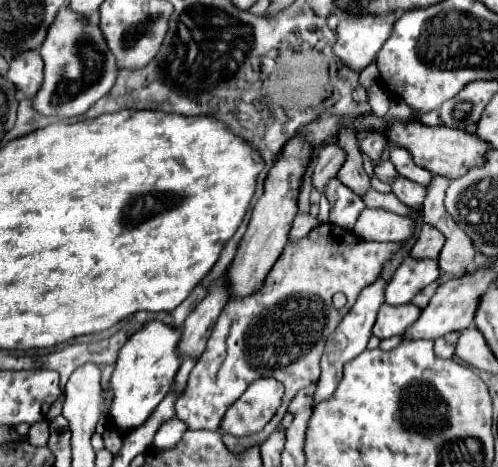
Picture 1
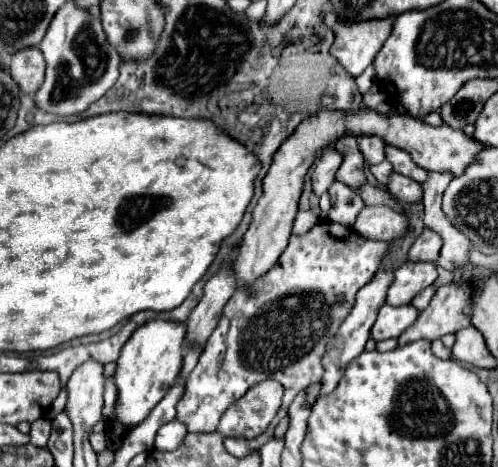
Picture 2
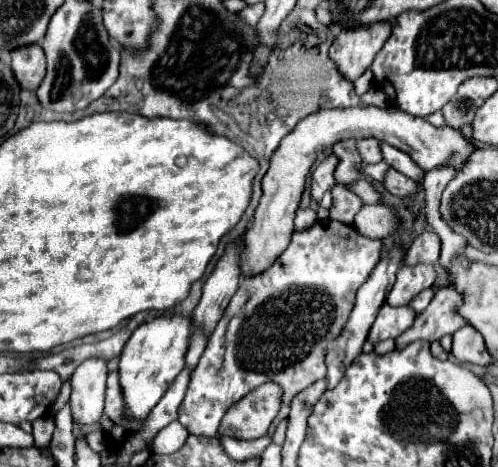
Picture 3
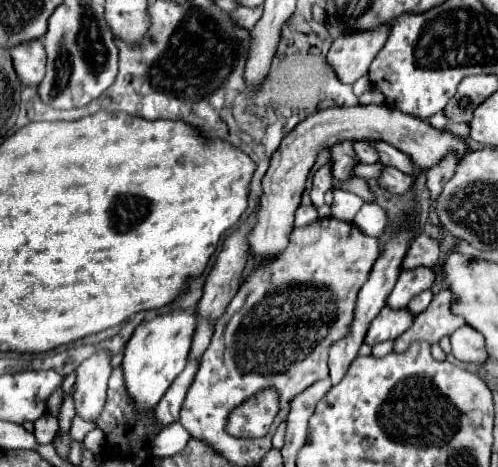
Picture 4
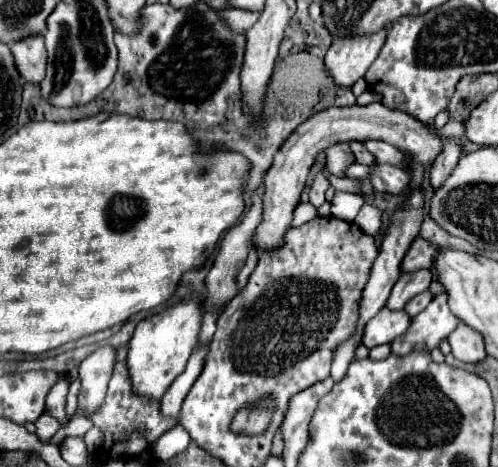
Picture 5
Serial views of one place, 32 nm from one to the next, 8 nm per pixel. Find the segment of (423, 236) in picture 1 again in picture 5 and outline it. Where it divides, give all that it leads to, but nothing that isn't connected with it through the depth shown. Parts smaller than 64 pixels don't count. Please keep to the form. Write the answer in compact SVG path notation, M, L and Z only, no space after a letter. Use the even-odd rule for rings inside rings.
M418 236L412 244L410 244L410 250L408 250L408 254L404 256L404 260L402 260L402 272L416 272L416 270L420 270L420 268L432 268L432 264L434 264L434 254L436 252L436 246L432 246L432 244L428 244L422 236Z

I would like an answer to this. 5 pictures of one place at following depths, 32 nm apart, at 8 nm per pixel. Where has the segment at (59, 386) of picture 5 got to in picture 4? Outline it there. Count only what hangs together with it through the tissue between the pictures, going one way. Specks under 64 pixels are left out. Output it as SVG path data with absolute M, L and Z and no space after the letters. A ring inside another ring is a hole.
M62 386L48 398L48 412L52 416L60 416L60 408L62 408L62 402L64 402L64 390Z

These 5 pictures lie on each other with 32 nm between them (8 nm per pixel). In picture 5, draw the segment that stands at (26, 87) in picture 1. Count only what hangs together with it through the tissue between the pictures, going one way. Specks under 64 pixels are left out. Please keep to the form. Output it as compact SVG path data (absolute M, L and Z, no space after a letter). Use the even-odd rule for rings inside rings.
M26 36L24 40L18 40L12 44L12 54L18 66L20 76L26 82L42 82L46 74L46 48L44 48L44 36Z

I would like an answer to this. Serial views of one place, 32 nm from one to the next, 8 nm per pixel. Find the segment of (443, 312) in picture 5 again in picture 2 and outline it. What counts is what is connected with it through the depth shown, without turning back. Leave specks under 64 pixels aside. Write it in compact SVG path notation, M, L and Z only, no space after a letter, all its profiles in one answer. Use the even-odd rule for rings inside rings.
M450 282L440 286L430 300L428 308L420 312L416 322L398 338L398 344L408 344L414 340L438 340L444 334L454 334L460 328L466 328L468 316L464 316L464 306L468 306L470 288Z

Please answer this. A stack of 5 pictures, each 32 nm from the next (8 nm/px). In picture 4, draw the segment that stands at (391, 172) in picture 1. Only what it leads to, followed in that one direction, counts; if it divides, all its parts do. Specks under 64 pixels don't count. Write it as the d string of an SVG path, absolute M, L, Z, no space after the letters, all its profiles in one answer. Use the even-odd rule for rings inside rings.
M378 162L378 164L374 164L374 166L358 164L358 166L356 166L356 170L354 170L354 176L358 176L358 178L376 178L378 170L380 170L380 162Z

